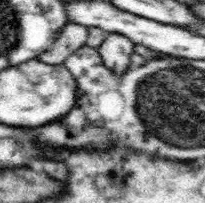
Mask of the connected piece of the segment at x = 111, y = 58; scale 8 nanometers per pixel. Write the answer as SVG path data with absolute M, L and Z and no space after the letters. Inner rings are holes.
M105 33L105 36L106 38L97 50L101 54L106 68L110 68L112 72L116 72L120 76L120 74L128 72L128 68L130 68L130 56L134 52L134 44L120 34Z

